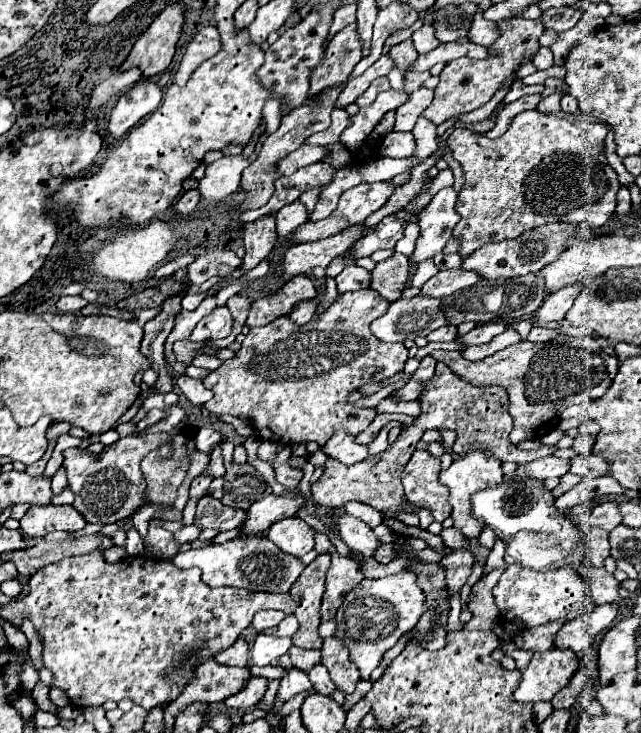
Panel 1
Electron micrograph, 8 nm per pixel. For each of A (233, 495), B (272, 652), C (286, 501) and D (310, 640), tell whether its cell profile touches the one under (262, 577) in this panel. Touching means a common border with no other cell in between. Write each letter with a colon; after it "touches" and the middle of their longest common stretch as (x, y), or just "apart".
A: apart
B: apart
C: touches (254, 534)
D: touches (297, 579)

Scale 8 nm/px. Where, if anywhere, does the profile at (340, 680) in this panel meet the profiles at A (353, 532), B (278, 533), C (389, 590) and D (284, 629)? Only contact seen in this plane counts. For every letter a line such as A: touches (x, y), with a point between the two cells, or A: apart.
A: apart
B: apart
C: touches (349, 654)
D: apart

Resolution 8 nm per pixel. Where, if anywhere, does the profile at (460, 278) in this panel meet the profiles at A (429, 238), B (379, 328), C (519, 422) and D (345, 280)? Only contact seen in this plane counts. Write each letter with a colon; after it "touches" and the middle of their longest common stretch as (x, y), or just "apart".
A: apart
B: touches (431, 296)
C: apart
D: apart

